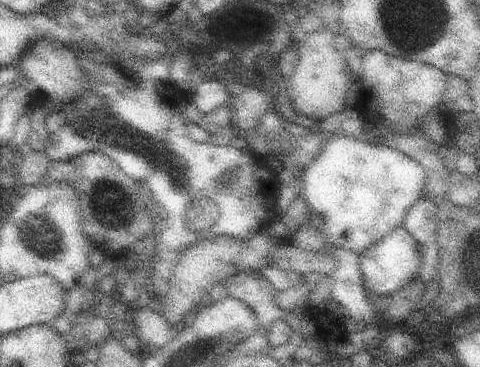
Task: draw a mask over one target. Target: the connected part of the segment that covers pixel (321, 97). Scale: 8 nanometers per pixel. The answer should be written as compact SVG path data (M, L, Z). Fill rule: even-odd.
M324 27L320 33L310 33L298 53L296 59L296 69L294 75L284 83L286 95L292 101L294 113L302 113L310 119L326 119L332 117L336 113L340 113L344 109L344 101L346 101L346 91L352 85L352 81L356 81L356 77L352 77L352 67L348 65L346 57L340 55L340 51L336 51L334 47L336 41L336 31L334 27Z

